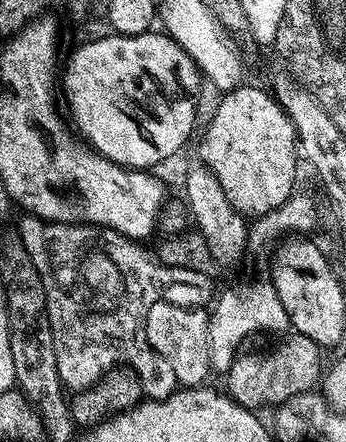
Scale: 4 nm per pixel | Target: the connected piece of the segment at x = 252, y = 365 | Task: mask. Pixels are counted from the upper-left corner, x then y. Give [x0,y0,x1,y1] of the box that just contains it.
[225,333,325,411]

